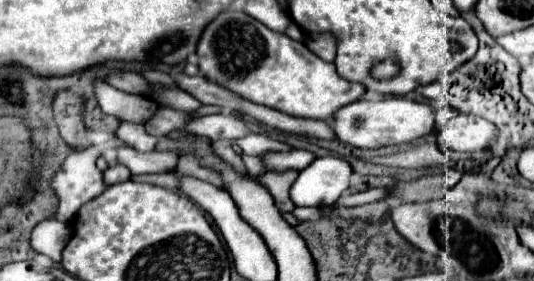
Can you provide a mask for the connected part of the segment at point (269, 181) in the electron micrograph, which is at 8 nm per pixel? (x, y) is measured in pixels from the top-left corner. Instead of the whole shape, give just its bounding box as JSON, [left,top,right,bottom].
[258,170,298,212]

